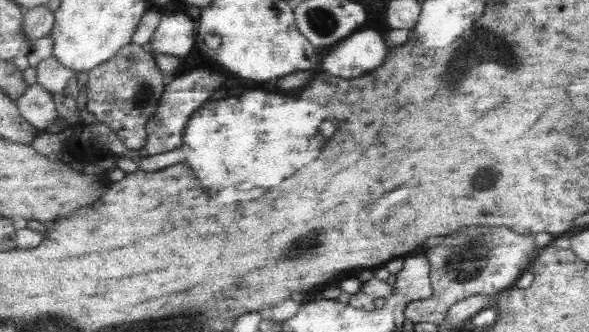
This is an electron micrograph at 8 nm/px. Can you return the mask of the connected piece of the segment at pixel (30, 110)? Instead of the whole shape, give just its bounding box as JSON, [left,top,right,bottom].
[16,84,59,131]

